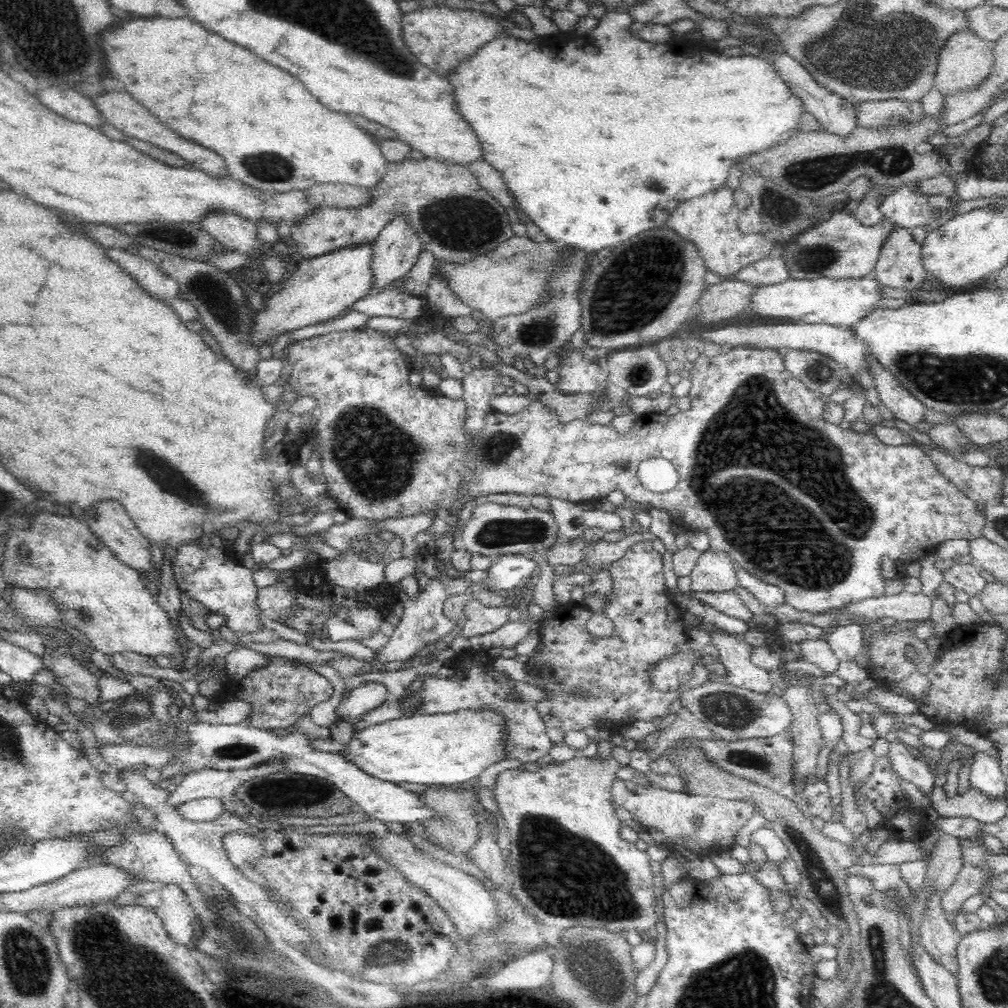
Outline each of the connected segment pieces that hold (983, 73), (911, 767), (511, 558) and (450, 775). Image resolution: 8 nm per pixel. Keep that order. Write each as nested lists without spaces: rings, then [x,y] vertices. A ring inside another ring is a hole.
[[[960,31],[942,45],[935,72],[935,88],[943,95],[975,89],[990,74],[994,64],[993,45],[972,31]]]
[[[893,729],[886,734],[885,740],[890,743],[888,758],[900,779],[910,781],[915,784],[926,798],[933,793],[934,779],[936,776],[931,772],[931,768],[922,760],[918,760],[915,753],[904,743],[899,741],[898,732]]]
[[[507,552],[498,556],[488,568],[488,575],[481,583],[482,589],[490,594],[502,590],[514,593],[535,570],[538,570],[538,564],[533,559]]]
[[[492,706],[452,714],[418,714],[354,732],[341,756],[380,780],[396,783],[456,785],[475,782],[489,766],[505,760],[507,721]]]

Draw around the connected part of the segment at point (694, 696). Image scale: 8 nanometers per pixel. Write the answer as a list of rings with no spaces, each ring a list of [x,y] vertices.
[[[711,677],[698,688],[692,688],[680,696],[682,707],[697,720],[704,722],[714,737],[726,741],[748,740],[748,738],[772,738],[786,734],[792,726],[792,711],[783,697],[753,692],[734,684],[718,682]]]

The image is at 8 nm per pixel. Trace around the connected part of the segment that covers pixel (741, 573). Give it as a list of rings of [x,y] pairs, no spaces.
[[[736,566],[736,576],[738,579],[738,586],[746,588],[754,594],[758,599],[758,602],[763,606],[763,612],[770,613],[776,607],[785,603],[784,592],[778,586],[773,584],[766,584],[763,580],[760,580],[757,576],[750,574],[744,568]]]

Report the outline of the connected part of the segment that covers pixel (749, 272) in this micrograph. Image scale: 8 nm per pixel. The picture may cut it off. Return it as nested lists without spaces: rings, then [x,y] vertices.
[[[777,252],[772,257],[754,262],[742,268],[733,278],[750,283],[754,287],[772,286],[790,280],[790,271]]]

